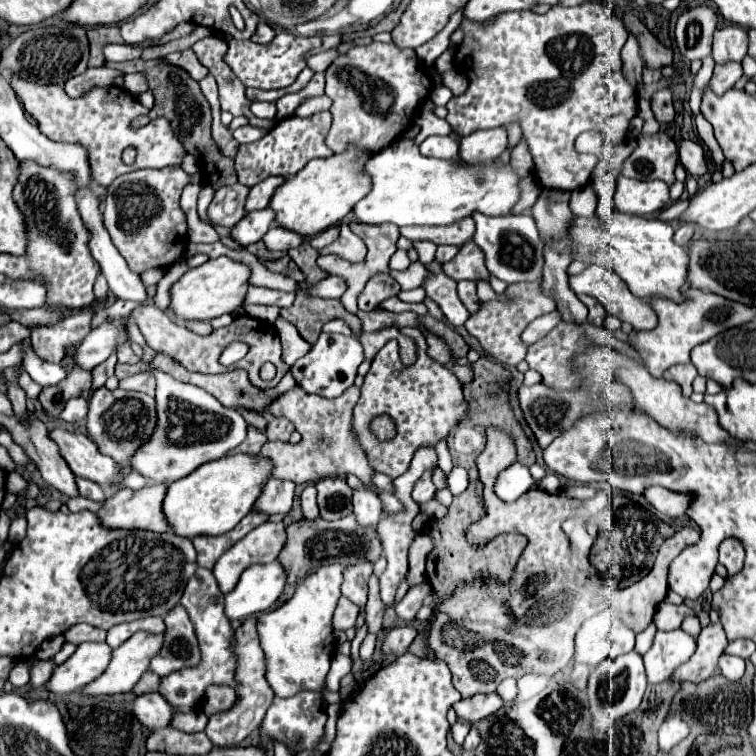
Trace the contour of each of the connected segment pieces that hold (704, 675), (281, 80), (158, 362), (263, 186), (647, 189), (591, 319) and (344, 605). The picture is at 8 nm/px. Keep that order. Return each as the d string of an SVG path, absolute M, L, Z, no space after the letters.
M710 623L708 627L702 627L700 635L696 637L696 651L694 655L682 663L674 673L670 675L670 681L676 683L700 683L708 679L714 673L714 667L718 663L718 657L724 653L728 639L720 623Z
M286 31L278 33L272 43L258 45L254 41L228 41L228 51L224 55L224 61L230 65L230 69L236 73L236 77L246 87L258 87L258 89L280 89L288 87L296 81L298 73L306 67L306 53L310 49L316 49L322 45L320 37L294 37Z
M162 353L156 355L156 359L154 359L152 365L156 365L158 369L162 369L164 373L170 373L172 377L176 377L176 379L182 381L182 383L190 383L190 385L196 385L196 387L206 389L206 391L212 393L222 405L226 405L226 407L234 407L234 409L236 409L236 407L248 407L248 409L254 409L254 411L264 411L264 407L270 405L276 397L280 397L284 391L288 391L288 389L294 387L294 377L292 377L292 373L286 373L286 375L282 377L282 381L280 381L276 387L272 387L272 389L256 389L256 387L250 383L248 373L246 373L244 369L234 369L234 371L230 371L230 373L222 373L222 375L194 373L194 371L184 369L182 365L178 365L178 361L174 361L172 357L166 357L166 355L162 355Z
M268 177L266 181L260 181L258 185L254 185L246 197L246 209L248 211L260 211L266 209L266 205L270 203L270 197L274 195L276 187L282 185L284 177Z
M618 177L616 209L632 215L656 215L670 203L668 185L664 181L638 181Z
M580 295L580 301L588 307L588 323L602 325L604 323L604 317L606 317L604 307L594 297L588 297L588 295Z
M340 597L338 607L334 611L334 619L332 619L332 627L346 631L350 627L356 625L356 617L358 617L358 605L354 605L352 601L348 601L346 597Z

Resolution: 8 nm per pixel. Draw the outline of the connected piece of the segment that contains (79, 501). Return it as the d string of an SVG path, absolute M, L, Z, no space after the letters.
M74 497L74 499L70 499L66 505L68 505L70 511L82 511L82 509L88 509L88 511L94 511L94 513L102 507L102 503L92 503L92 501L82 499L82 497Z

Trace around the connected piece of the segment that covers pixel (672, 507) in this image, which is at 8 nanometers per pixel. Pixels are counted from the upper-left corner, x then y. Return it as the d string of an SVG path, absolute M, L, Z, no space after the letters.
M654 485L644 491L644 497L648 499L650 505L654 505L656 511L668 515L668 517L682 517L686 515L686 509L694 501L692 493L676 493L666 487Z

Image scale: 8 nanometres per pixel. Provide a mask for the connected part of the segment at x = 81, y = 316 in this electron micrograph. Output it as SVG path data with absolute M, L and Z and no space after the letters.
M82 309L78 313L66 315L62 321L48 327L32 329L32 347L34 351L50 363L60 363L66 355L66 347L78 345L92 329L94 313Z

